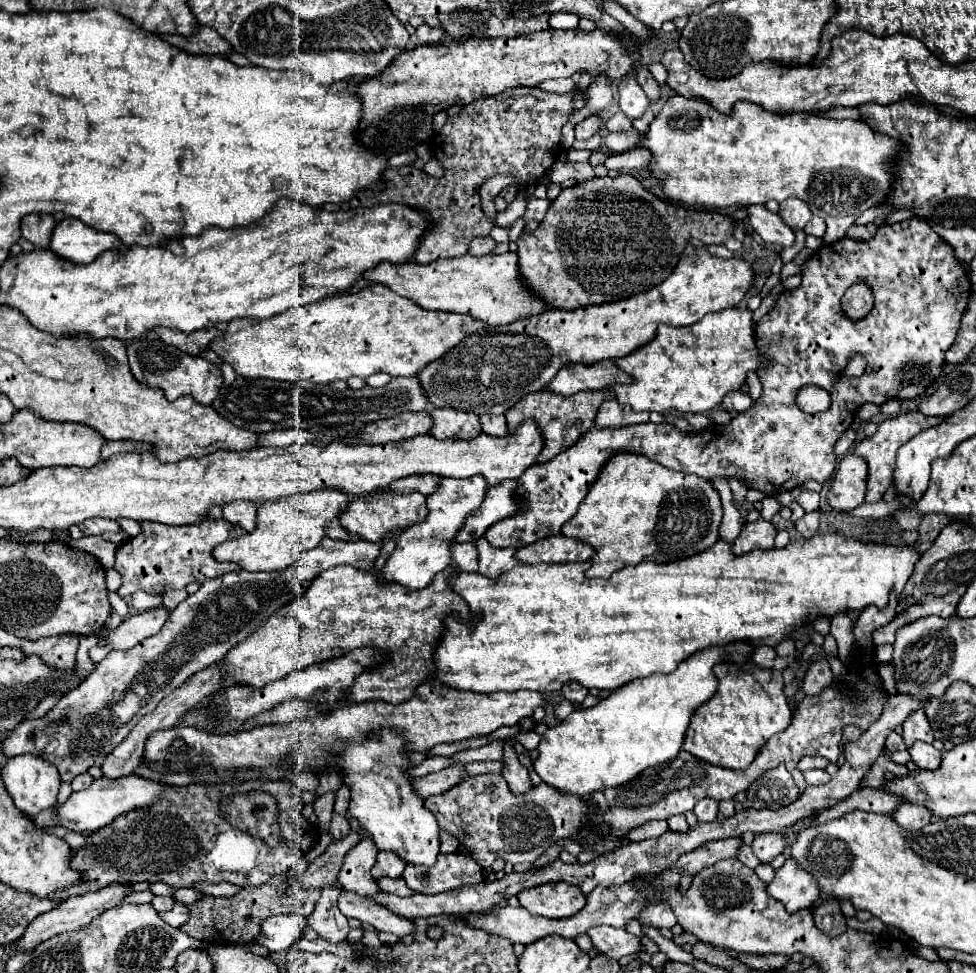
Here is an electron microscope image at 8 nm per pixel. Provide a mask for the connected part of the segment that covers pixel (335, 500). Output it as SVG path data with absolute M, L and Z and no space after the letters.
M321 490L321 492L297 494L289 500L283 498L277 502L265 502L257 510L257 528L251 534L245 534L243 538L219 544L213 550L213 556L215 560L237 562L243 570L249 572L285 570L299 558L301 552L311 550L321 542L321 538L325 536L325 524L337 518L349 506L347 498L349 496L343 492Z

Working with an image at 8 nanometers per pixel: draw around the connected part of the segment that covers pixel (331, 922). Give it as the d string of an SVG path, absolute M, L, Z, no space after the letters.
M325 886L315 910L307 916L307 924L331 944L345 942L349 934L347 918L337 910L337 894L341 894L337 886Z

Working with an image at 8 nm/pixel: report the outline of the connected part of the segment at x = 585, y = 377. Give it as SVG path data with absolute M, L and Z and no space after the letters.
M597 362L597 366L581 366L569 364L557 372L557 378L545 386L549 392L557 392L561 396L573 396L583 390L603 390L611 384L629 384L629 376L623 374L613 362Z

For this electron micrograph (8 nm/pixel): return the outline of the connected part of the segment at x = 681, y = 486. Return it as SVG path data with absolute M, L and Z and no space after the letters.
M617 454L613 456L605 468L599 474L597 482L591 486L585 502L581 502L577 514L561 528L561 534L567 538L575 538L579 542L585 542L593 546L595 554L591 558L591 568L587 568L585 576L601 576L609 578L613 572L635 566L645 562L657 562L667 564L681 558L689 558L693 554L705 552L719 540L719 524L723 516L721 500L717 490L703 482L701 478L695 478L693 474L683 474L669 470L645 456L637 454Z

